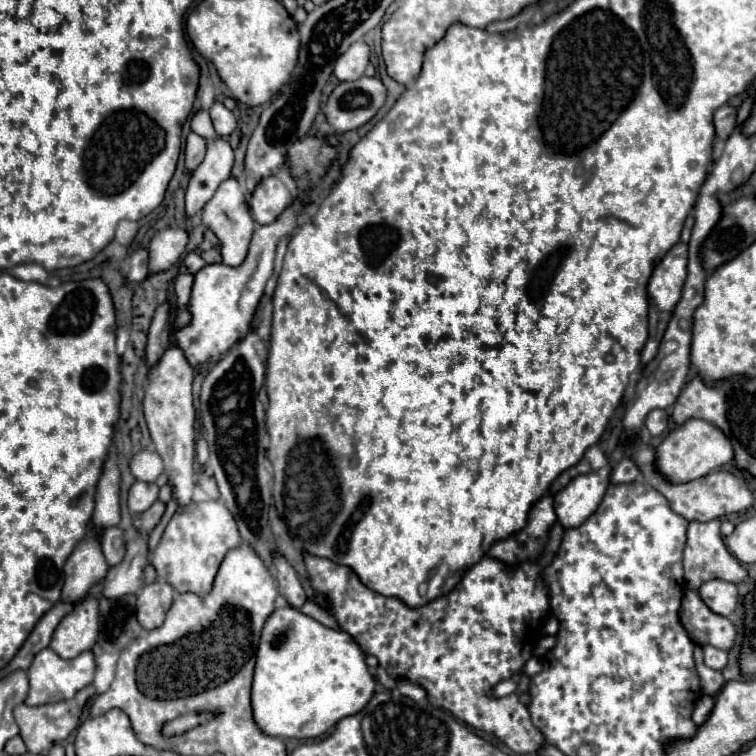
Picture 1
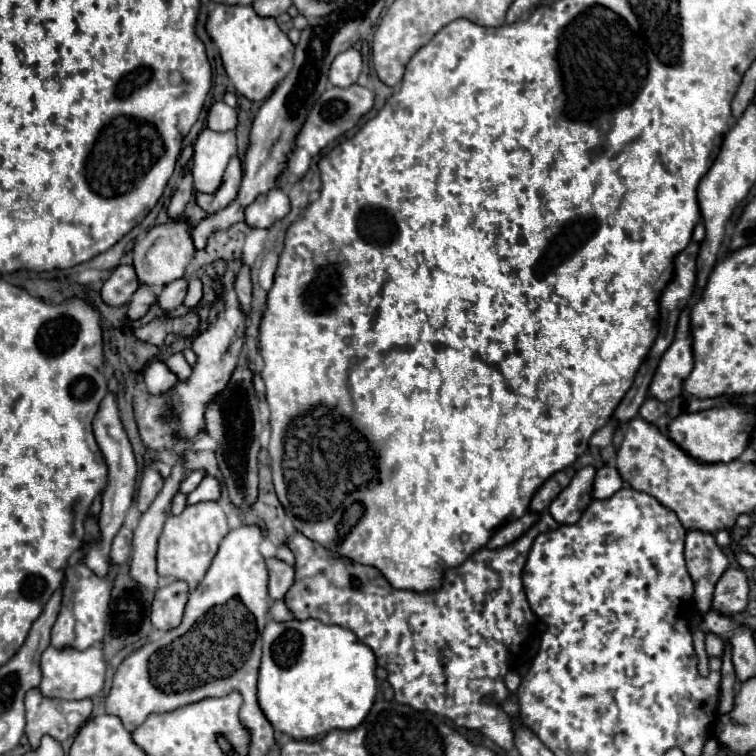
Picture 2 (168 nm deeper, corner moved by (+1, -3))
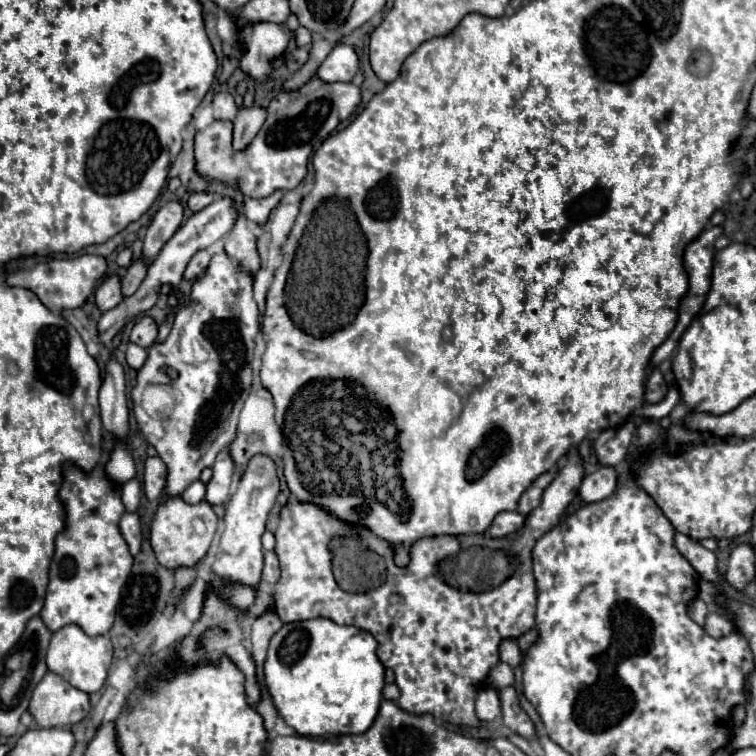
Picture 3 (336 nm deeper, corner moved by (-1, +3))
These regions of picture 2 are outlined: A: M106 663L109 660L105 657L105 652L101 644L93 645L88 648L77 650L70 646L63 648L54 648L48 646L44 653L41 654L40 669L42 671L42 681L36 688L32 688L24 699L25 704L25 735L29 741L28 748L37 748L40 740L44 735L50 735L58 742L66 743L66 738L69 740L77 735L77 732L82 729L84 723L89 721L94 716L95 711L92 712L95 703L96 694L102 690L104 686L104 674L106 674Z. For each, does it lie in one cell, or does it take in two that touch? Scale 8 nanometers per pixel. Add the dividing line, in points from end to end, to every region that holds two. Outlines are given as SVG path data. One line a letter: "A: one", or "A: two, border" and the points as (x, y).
A: two, border (37, 687), (48, 697), (63, 699), (82, 699), (88, 697), (93, 699)

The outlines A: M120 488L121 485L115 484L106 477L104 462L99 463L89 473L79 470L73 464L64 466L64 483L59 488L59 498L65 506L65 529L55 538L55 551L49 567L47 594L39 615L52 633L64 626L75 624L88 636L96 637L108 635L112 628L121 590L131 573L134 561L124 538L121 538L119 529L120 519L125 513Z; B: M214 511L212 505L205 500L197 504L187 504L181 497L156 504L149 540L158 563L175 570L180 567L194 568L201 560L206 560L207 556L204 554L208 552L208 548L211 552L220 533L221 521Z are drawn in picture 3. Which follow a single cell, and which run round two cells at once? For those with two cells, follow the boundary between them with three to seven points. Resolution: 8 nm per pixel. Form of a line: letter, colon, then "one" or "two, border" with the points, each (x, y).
A: one
B: one

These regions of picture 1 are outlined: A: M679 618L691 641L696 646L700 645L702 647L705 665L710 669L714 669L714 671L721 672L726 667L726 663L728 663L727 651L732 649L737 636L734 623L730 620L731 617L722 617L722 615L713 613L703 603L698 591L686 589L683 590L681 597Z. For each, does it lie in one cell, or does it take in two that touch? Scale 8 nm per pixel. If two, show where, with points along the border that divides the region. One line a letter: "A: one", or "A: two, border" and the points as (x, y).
A: two, border (702, 647), (705, 644), (710, 644), (722, 648), (726, 652)

